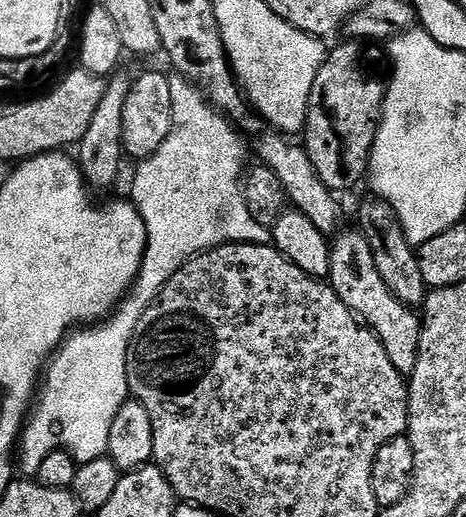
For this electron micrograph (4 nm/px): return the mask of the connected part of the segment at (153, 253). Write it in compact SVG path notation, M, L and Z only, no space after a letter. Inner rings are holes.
M178 72L169 76L171 88L172 123L167 138L155 155L144 158L133 177L131 200L136 205L147 231L147 247L141 270L133 287L114 308L111 316L96 327L81 327L70 332L61 342L61 348L53 354L44 374L43 388L36 398L31 416L19 438L19 469L25 475L35 475L39 463L57 449L63 449L79 463L94 461L108 454L107 439L111 439L111 423L119 415L119 407L130 400L127 383L127 351L139 319L161 294L163 287L192 257L198 257L218 245L244 243L267 245L271 241L270 226L255 223L245 202L240 185L245 173L245 145L233 132L234 126L223 115L213 115L212 106L204 99L196 86Z

